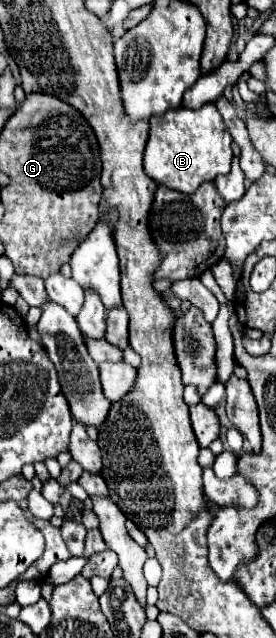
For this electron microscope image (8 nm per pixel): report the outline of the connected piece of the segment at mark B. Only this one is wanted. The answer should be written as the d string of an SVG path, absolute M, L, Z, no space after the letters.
M205 104L197 110L167 110L161 118L151 118L149 124L151 132L145 146L145 172L157 184L183 194L193 194L203 182L211 182L219 174L229 174L233 138L229 130L225 130L225 122L213 104Z

